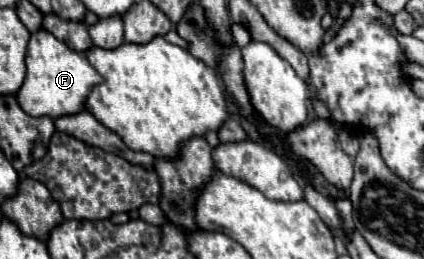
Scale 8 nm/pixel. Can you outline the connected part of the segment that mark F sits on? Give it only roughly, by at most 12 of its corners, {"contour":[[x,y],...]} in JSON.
{"contour":[[32,33],[16,95],[32,117],[86,109],[100,81],[82,53]]}

